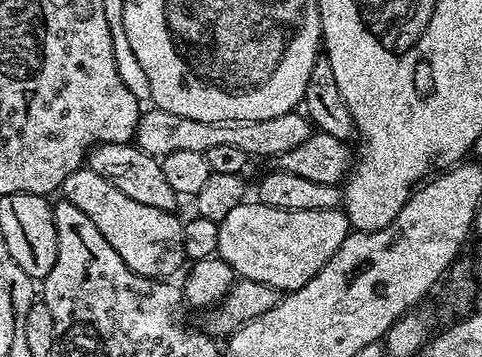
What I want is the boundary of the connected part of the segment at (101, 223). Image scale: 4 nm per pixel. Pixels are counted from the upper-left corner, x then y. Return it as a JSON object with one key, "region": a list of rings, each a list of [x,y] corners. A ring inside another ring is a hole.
{"region":[[[88,167],[67,175],[60,192],[64,200],[75,203],[75,207],[79,207],[79,211],[83,211],[83,215],[87,215],[95,227],[99,227],[99,235],[103,235],[103,239],[107,239],[107,243],[119,251],[123,263],[127,263],[133,273],[138,273],[140,277],[169,279],[172,273],[182,272],[187,258],[181,238],[183,221],[176,217],[176,212],[147,207],[147,203],[135,203],[135,199],[123,195],[119,187],[115,187],[103,175],[95,175],[95,171]]]}

